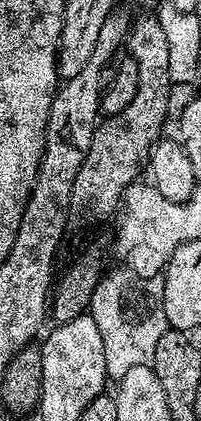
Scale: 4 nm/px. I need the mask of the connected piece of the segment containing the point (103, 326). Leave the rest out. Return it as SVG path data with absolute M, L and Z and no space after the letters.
M123 265L123 268L113 272L110 270L101 277L94 291L89 316L97 323L97 329L101 334L105 348L106 371L110 380L119 380L130 368L152 366L155 362L157 342L169 326L165 319L162 288L150 287L150 285L152 284L146 278L137 275L131 268Z

